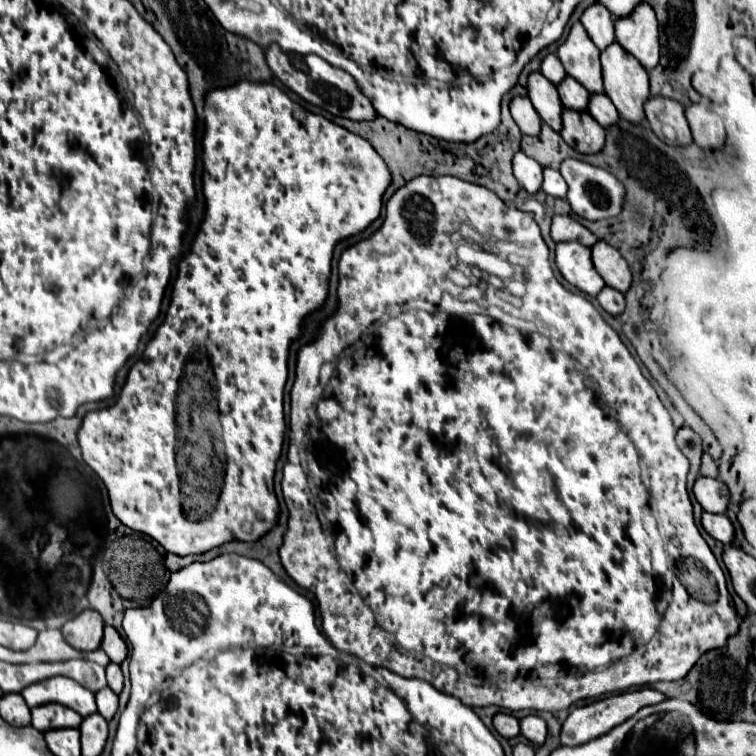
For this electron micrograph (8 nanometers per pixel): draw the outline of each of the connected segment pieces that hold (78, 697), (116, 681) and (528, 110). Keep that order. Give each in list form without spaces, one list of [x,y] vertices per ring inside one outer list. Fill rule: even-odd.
[[[52,677],[38,681],[34,685],[28,685],[22,691],[22,697],[30,707],[42,705],[42,703],[62,703],[70,709],[78,711],[82,717],[96,713],[96,701],[94,693],[86,687],[82,687],[78,681],[70,677]]]
[[[110,663],[110,665],[106,667],[106,677],[108,677],[108,687],[110,687],[114,693],[120,693],[120,691],[122,691],[122,683],[124,683],[120,665]]]
[[[514,97],[510,101],[510,113],[524,135],[538,135],[540,133],[540,117],[528,97]]]

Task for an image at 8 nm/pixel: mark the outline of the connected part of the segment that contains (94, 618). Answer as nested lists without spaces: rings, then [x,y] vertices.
[[[86,609],[74,619],[64,623],[62,635],[72,647],[80,651],[94,651],[102,643],[102,629],[104,629],[104,621],[100,613]]]

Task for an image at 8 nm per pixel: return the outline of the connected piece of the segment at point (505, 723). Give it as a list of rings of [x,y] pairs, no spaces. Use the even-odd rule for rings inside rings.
[[[498,713],[494,717],[494,727],[502,737],[516,737],[520,733],[518,719],[514,719],[512,715],[506,715],[506,713]]]

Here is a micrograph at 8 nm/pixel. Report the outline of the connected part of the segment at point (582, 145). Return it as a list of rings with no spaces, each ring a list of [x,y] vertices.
[[[562,109],[562,139],[580,153],[598,153],[604,145],[604,127],[588,113]]]

